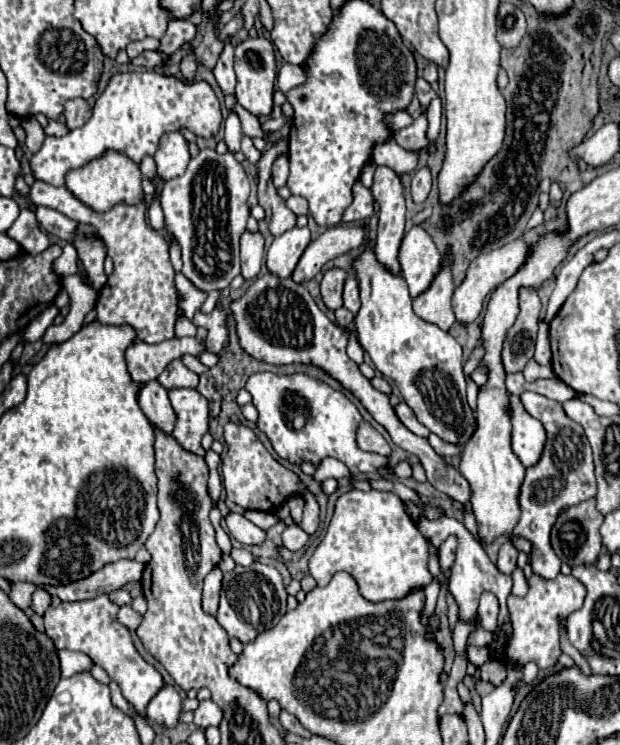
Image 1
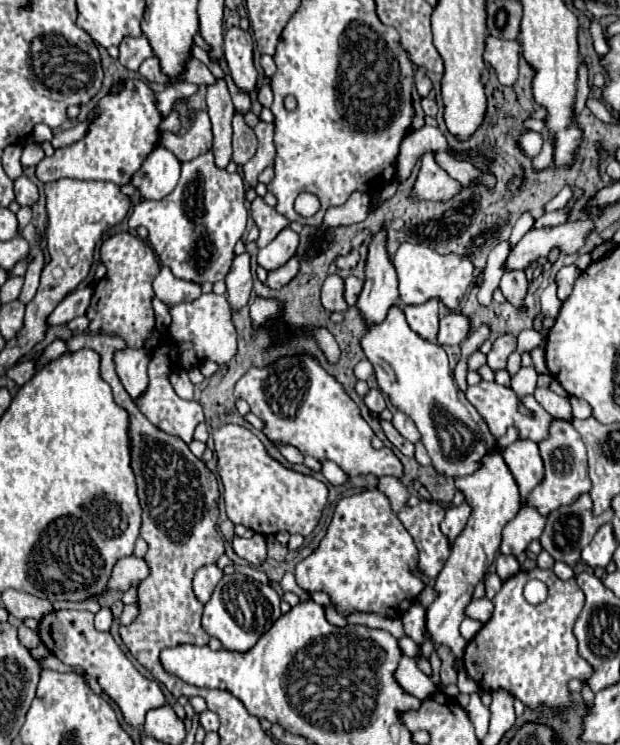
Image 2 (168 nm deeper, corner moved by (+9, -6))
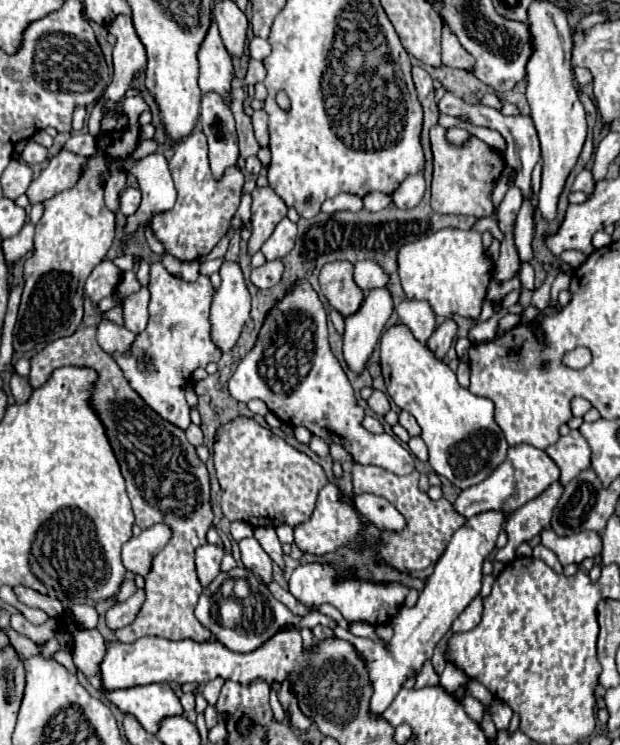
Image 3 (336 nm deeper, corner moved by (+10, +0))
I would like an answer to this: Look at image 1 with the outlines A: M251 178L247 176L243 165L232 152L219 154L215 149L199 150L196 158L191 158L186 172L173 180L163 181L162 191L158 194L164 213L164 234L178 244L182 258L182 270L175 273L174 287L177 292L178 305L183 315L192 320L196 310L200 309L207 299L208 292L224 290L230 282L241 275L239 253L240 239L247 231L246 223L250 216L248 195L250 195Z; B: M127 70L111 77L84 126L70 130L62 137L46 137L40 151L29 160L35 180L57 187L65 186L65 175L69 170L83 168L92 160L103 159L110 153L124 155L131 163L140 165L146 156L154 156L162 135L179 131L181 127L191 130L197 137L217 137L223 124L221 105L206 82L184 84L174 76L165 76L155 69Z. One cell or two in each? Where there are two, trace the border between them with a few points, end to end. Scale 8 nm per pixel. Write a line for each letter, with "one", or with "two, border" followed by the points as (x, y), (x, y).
A: two, border (180, 272), (197, 287), (207, 292)
B: one

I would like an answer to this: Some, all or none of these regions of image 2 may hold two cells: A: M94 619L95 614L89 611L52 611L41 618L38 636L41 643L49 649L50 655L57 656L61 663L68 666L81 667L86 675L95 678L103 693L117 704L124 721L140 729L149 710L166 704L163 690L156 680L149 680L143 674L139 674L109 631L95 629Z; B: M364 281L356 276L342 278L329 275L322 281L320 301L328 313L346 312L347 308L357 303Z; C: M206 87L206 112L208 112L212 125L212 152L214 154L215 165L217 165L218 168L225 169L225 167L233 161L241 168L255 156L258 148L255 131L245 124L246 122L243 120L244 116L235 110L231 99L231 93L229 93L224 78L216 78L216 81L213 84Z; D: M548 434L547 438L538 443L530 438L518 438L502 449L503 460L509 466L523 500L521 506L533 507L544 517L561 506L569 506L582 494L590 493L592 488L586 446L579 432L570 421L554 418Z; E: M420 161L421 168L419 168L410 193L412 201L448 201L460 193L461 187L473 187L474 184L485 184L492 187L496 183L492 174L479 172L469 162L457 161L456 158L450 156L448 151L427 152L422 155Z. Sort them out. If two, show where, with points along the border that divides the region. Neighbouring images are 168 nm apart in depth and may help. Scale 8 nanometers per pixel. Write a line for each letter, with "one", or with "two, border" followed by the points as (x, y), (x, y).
A: one
B: two, border (344, 278), (343, 297), (344, 302), (348, 306)
C: two, border (236, 111), (231, 121), (232, 160)
D: two, border (538, 443), (539, 455), (543, 462), (542, 480), (523, 500)
E: two, border (434, 153), (433, 157), (435, 160), (462, 186)

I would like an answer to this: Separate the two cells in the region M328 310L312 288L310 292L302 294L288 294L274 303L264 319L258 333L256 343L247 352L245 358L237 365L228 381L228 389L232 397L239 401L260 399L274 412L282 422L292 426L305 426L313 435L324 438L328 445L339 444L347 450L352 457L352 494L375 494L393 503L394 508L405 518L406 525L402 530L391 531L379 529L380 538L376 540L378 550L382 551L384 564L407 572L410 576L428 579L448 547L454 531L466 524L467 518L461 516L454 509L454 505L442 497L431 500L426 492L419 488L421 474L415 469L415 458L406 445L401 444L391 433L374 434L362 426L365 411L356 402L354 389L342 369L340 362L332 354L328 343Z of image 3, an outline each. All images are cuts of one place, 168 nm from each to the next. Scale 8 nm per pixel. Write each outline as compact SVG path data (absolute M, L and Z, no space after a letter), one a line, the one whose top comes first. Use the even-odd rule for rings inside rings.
M312 288L302 294L288 294L274 303L264 319L256 343L237 365L228 381L232 397L239 401L260 399L282 422L292 426L305 426L313 435L324 438L328 445L339 444L347 450L353 462L374 465L397 475L410 474L415 470L415 458L406 445L401 444L391 433L374 434L362 426L365 411L356 402L354 389L342 369L340 362L332 354L328 343L328 310Z
M353 462L352 464L352 494L375 494L393 503L394 508L405 518L406 525L402 530L391 531L379 529L380 538L376 540L378 550L382 551L384 564L407 572L410 576L428 579L448 547L454 531L466 524L467 518L454 509L454 505L442 497L431 500L426 492L419 488L421 474L418 470L406 475L397 475L384 468Z

